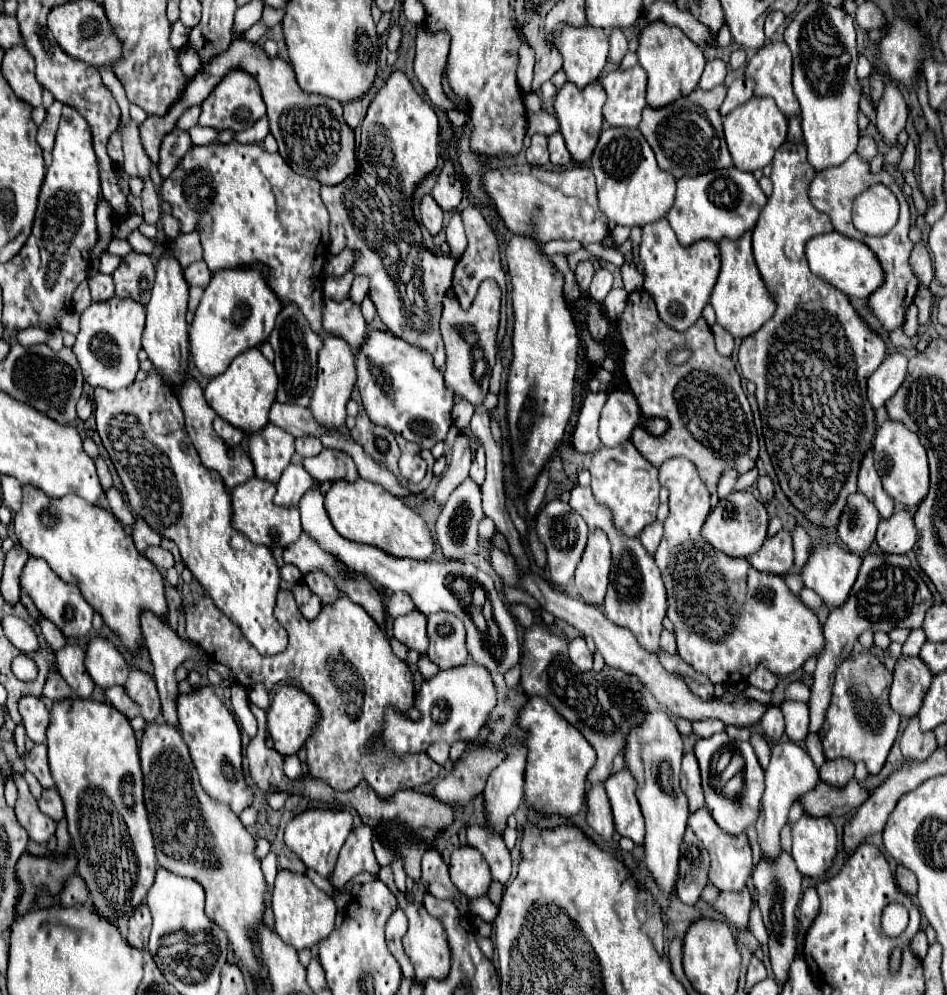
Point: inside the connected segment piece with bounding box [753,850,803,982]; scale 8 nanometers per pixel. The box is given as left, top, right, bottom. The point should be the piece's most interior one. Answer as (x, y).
(779, 887)

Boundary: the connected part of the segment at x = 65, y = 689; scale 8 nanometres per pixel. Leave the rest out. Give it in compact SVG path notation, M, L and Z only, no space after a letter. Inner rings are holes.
M49 670L43 696L51 698L51 700L63 700L63 698L69 698L71 696L69 684L65 684L65 680L61 678L61 674L57 670Z

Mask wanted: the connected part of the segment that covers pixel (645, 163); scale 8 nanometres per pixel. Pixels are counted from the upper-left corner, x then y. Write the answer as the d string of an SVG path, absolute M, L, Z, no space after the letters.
M609 128L601 134L591 156L591 170L597 180L599 208L607 220L619 226L645 226L665 218L673 206L675 180L659 170L655 154L637 128Z

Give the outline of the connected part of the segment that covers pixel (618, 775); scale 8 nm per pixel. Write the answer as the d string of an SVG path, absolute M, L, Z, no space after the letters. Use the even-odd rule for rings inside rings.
M623 768L615 772L605 782L607 796L611 800L613 816L615 816L615 830L621 836L631 838L635 844L643 844L643 820L641 820L641 806L637 804L637 780L629 776L629 770Z

